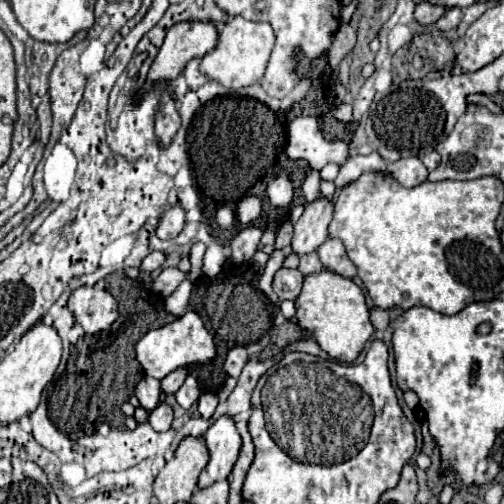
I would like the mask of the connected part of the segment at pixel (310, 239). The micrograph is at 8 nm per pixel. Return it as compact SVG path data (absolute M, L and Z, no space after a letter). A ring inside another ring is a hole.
M318 198L308 204L300 220L294 224L292 252L298 256L318 250L318 246L328 238L328 224L332 220L334 204L326 198Z

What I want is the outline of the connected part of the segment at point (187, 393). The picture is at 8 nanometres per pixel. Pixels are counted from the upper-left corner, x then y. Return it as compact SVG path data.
M190 374L184 384L180 386L180 390L174 394L176 396L176 402L182 406L182 408L190 408L198 398L200 398L200 388L198 388L198 380Z

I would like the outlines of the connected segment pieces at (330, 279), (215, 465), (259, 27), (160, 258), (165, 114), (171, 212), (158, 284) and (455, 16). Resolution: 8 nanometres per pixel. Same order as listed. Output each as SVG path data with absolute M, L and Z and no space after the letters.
M328 270L304 278L304 288L296 298L296 324L310 332L310 336L330 358L346 364L360 356L366 342L374 334L364 292L352 280L340 278Z
M228 416L216 420L208 428L204 442L206 442L210 460L198 478L198 488L206 488L218 480L226 480L228 474L232 472L234 462L238 460L238 452L242 446L234 420Z
M234 16L226 22L222 34L218 36L216 48L202 58L200 72L226 88L238 90L244 86L252 86L260 82L260 78L264 76L272 48L274 48L274 30L270 24L252 22L244 20L242 16Z
M150 252L142 264L140 264L140 272L146 272L146 274L152 274L156 268L160 268L166 260L166 254L164 252Z
M170 100L156 112L156 138L162 148L166 148L172 142L178 128L180 128L180 114L174 106L174 100Z
M176 206L168 208L168 210L160 216L160 224L158 224L158 228L156 228L158 238L162 238L162 240L172 240L172 238L176 238L176 236L182 232L182 228L184 228L184 222L186 222L184 216L186 216L186 212L184 212L182 208L176 208Z
M166 268L166 270L162 270L160 276L152 282L152 290L166 298L166 296L170 296L170 294L178 288L178 284L180 284L184 278L186 278L186 274L180 272L178 268Z
M448 8L446 14L436 22L436 26L438 26L442 32L448 32L448 30L456 28L460 20L462 20L462 10L460 10L460 8Z

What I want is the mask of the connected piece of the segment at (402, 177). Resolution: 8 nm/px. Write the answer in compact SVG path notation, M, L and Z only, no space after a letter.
M402 158L396 164L388 164L388 174L394 176L406 188L414 188L428 178L428 170L418 158Z

